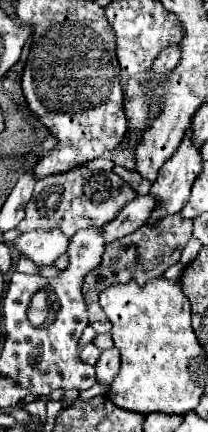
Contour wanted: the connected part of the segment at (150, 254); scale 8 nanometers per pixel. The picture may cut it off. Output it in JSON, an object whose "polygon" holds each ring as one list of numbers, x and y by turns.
{"polygon":[[168,215,166,219,160,219,160,223,154,223,154,227,142,225,134,233,106,245,102,263,86,277,82,287,86,305,88,305,88,315,90,315,88,319,90,319,90,325,96,329,96,333,102,333,102,307,98,303,98,295,106,287,116,283,128,283,134,279,140,285,144,285,146,281,160,277,170,265,180,261,180,253,184,245,190,241,190,237,192,237,192,221,184,219,182,215]]}

